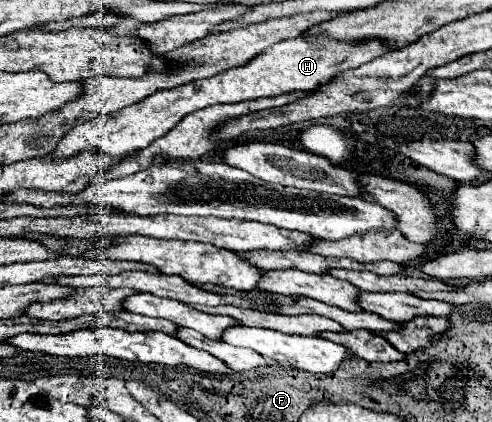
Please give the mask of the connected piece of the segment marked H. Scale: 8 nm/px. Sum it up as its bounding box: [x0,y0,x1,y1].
[50,37,388,159]

